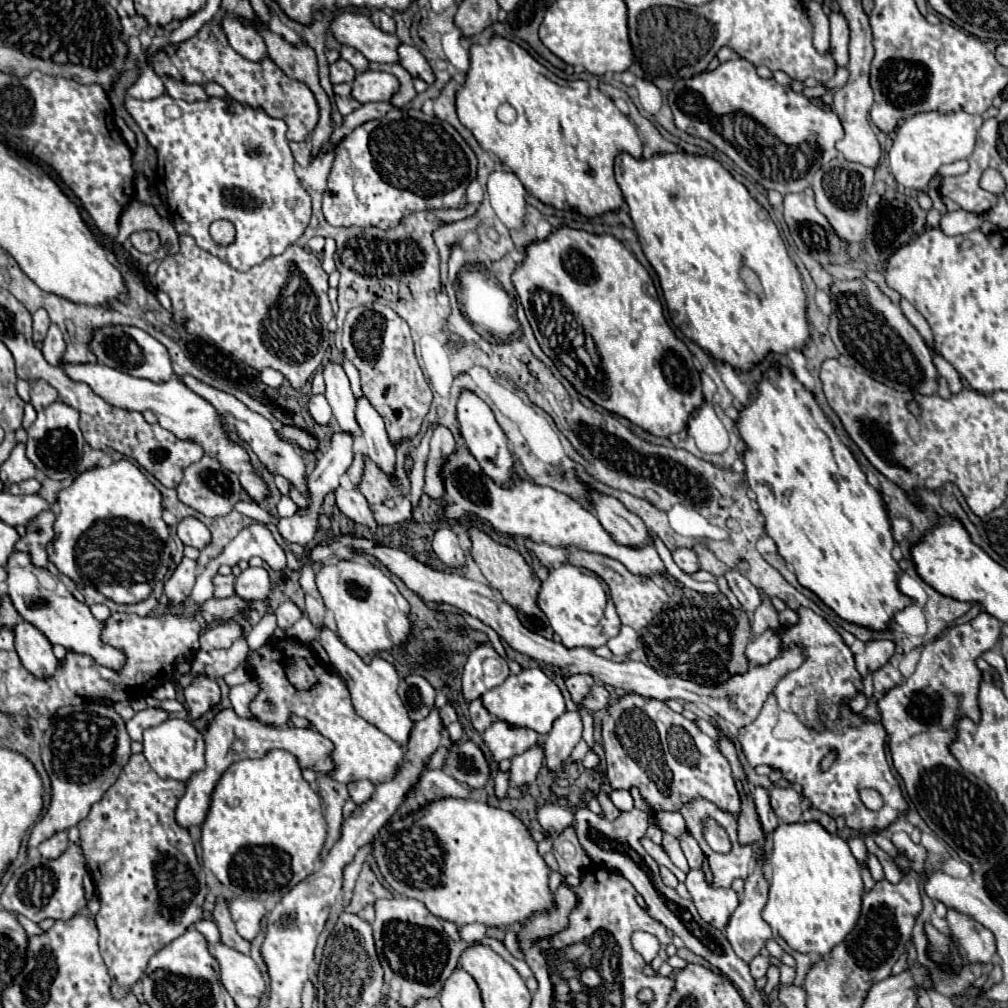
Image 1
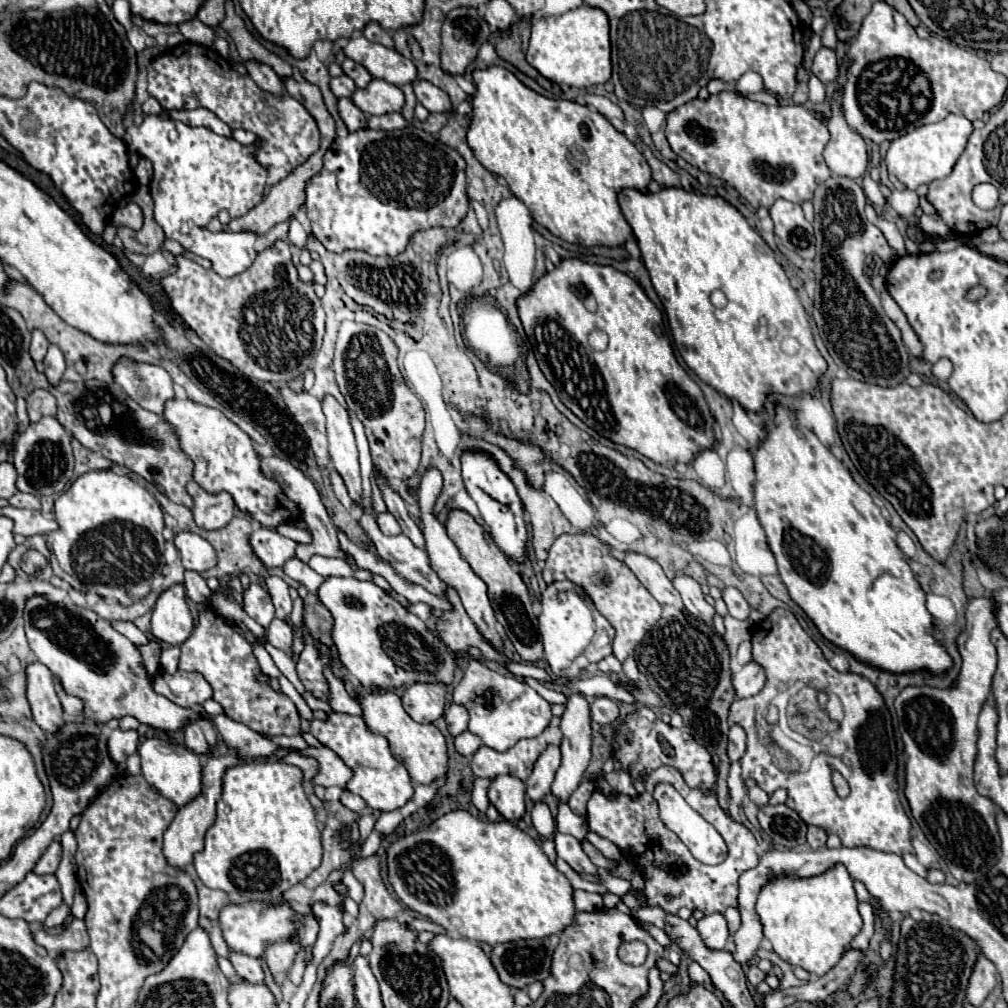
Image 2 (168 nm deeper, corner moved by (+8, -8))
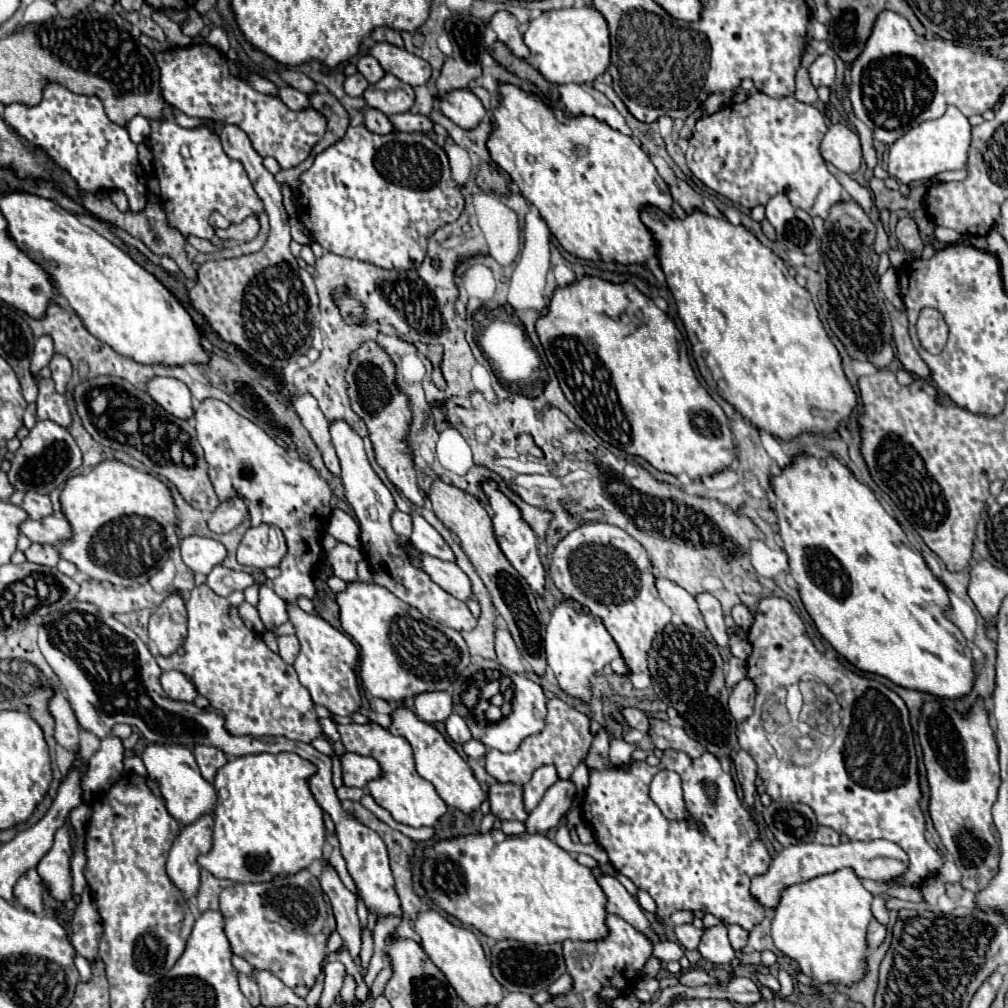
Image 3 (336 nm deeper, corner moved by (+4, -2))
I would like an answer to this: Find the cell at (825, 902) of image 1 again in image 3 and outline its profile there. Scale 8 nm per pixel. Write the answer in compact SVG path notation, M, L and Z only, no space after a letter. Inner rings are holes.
M839 869L783 891L781 903L775 909L771 935L775 947L797 961L801 973L817 983L855 985L867 975L867 925L873 895L861 885L861 879L851 869Z

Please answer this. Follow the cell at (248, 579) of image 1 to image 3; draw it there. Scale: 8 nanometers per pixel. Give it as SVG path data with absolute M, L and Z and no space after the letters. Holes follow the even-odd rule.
M267 585L259 587L259 605L257 605L259 617L265 623L265 627L271 631L283 623L289 621L289 613L287 613L287 603L275 595L273 589L269 589Z

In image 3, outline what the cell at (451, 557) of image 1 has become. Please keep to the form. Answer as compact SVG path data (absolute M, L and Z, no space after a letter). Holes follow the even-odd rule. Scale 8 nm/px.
M497 629L495 651L497 651L497 661L503 667L507 667L513 673L525 673L525 667L521 663L521 653L517 651L517 645L507 629Z

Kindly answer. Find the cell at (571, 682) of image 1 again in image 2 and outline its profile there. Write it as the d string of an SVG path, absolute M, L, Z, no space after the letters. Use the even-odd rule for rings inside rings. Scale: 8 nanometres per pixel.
M575 693L575 695L569 695L567 697L567 703L565 703L565 713L561 717L561 733L563 733L563 739L561 739L561 755L563 755L563 763L557 771L557 777L553 781L553 795L557 795L559 801L567 801L569 795L579 787L579 781L589 765L589 759L591 759L591 713L589 713L589 703L583 695Z

